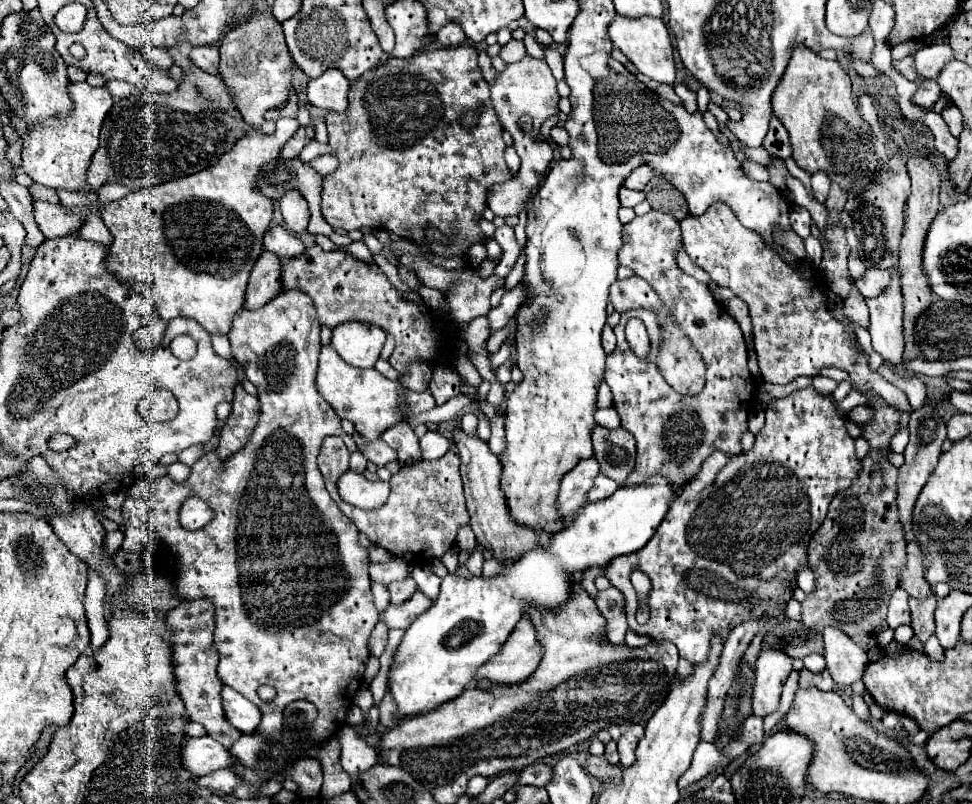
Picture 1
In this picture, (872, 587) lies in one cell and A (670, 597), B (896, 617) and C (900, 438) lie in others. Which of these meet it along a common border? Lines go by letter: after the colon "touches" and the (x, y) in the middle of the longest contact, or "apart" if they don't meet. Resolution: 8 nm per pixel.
A: touches (828, 508)
B: touches (888, 606)
C: touches (892, 438)

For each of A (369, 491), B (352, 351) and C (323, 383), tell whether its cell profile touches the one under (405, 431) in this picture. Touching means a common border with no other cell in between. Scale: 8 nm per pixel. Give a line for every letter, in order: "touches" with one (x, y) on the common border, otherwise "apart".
A: apart
B: apart
C: touches (392, 425)

